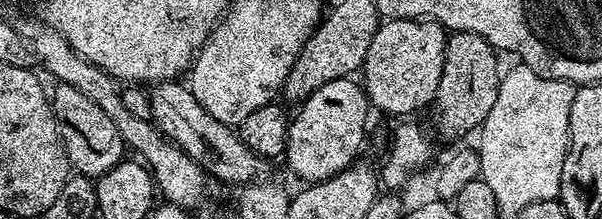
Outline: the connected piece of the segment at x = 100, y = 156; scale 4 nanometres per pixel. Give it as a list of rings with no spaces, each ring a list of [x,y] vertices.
[[[58,83],[52,89],[52,108],[54,111],[53,124],[58,125],[58,133],[62,136],[62,145],[66,148],[66,157],[75,165],[77,172],[85,177],[97,179],[104,176],[112,167],[123,160],[124,146],[120,131],[116,131],[116,123],[83,95],[76,87]]]

